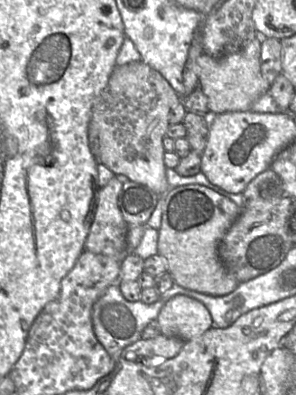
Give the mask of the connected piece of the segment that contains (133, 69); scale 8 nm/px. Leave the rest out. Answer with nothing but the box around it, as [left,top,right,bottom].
[88,60,182,196]

